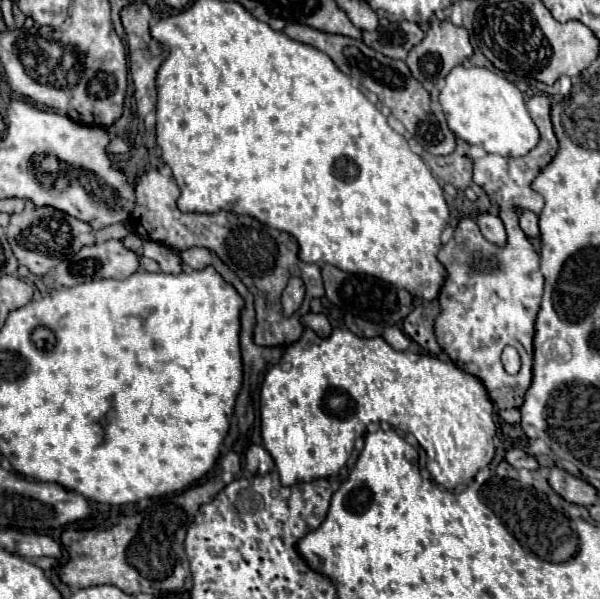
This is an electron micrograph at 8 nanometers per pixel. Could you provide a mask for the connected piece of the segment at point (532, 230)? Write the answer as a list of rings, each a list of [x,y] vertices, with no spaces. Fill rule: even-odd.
[[[517,210],[519,214],[519,226],[527,236],[539,236],[539,226],[537,226],[537,214],[531,210]]]

